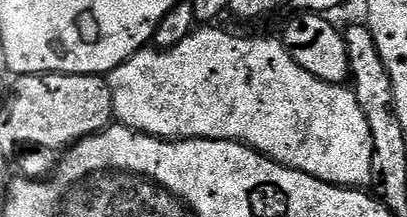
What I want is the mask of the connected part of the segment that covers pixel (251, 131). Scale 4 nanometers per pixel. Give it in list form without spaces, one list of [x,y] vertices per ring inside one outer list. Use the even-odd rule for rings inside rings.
[[[221,27],[194,28],[177,46],[171,46],[169,49],[146,47],[135,55],[131,55],[131,59],[127,59],[122,65],[114,67],[107,75],[114,118],[128,129],[135,130],[136,133],[146,133],[149,137],[159,137],[167,141],[194,141],[195,139],[240,141],[241,144],[265,154],[273,161],[279,162],[280,165],[285,165],[288,169],[297,169],[320,181],[346,187],[368,186],[373,180],[371,175],[371,155],[373,154],[371,127],[367,127],[363,107],[359,107],[352,88],[344,84],[332,85],[321,79],[315,79],[311,71],[303,71],[303,67],[295,63],[295,59],[280,40],[272,41],[269,37],[236,37],[233,33],[224,33],[223,30],[217,28]]]

